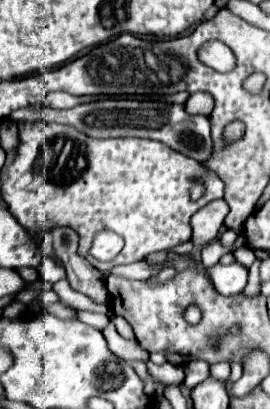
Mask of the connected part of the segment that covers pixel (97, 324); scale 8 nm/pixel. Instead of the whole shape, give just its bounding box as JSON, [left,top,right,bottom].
[76,310,110,330]

